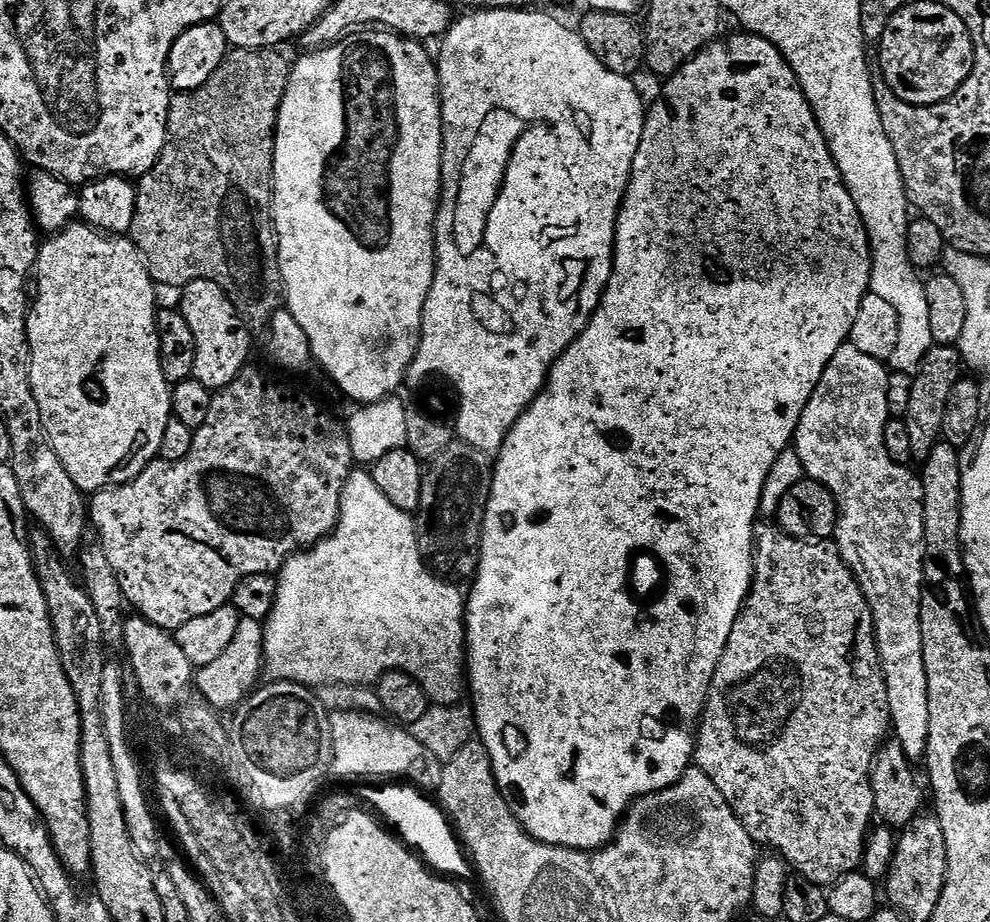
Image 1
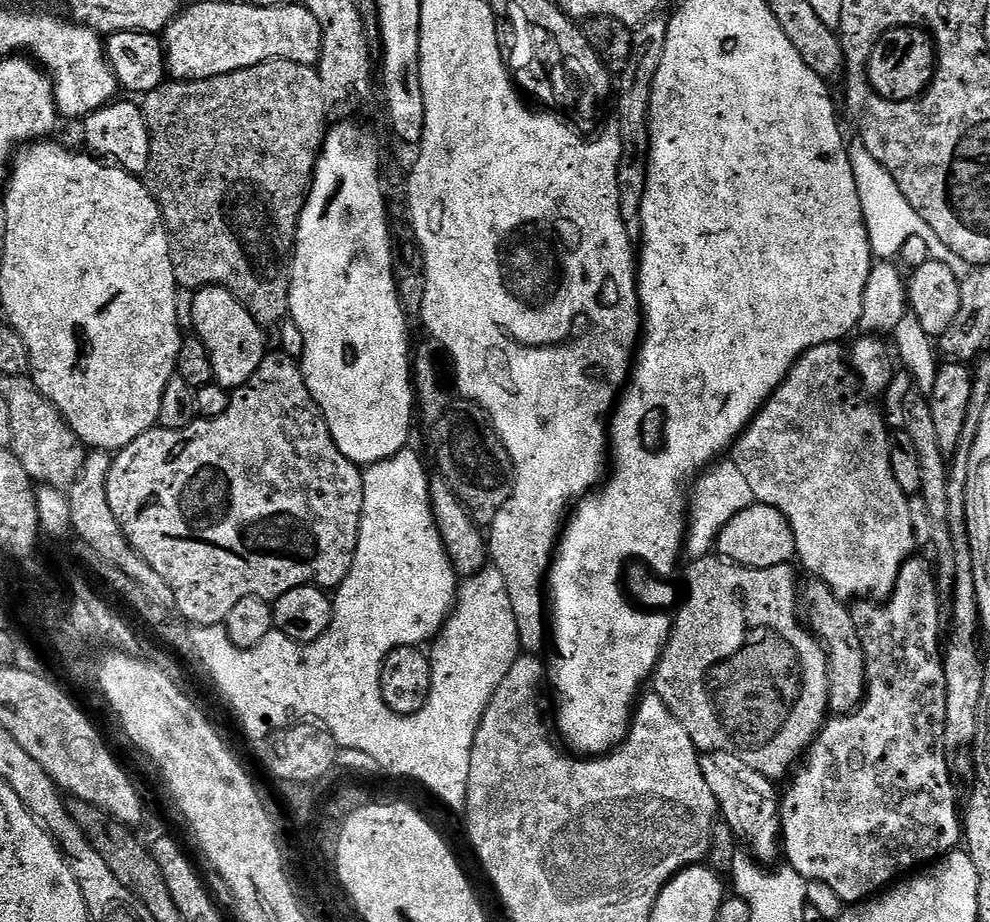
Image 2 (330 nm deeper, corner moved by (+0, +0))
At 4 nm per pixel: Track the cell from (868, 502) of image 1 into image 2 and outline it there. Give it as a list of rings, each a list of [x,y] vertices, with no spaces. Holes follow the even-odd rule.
[[[839,343],[823,344],[814,346],[806,354],[800,356],[800,360],[790,370],[790,374],[774,390],[774,394],[760,407],[760,413],[757,414],[748,427],[736,437],[734,447],[731,449],[731,459],[742,470],[742,475],[746,478],[746,483],[750,486],[753,497],[761,504],[769,504],[782,514],[788,516],[790,526],[794,530],[794,542],[796,543],[796,554],[799,563],[804,563],[812,571],[811,575],[817,580],[823,581],[834,594],[845,602],[859,602],[862,600],[871,600],[873,602],[883,602],[887,600],[888,595],[894,590],[898,582],[898,574],[902,566],[908,560],[908,557],[917,551],[916,548],[916,528],[912,525],[912,508],[910,498],[898,486],[894,479],[894,470],[890,470],[890,442],[892,437],[890,429],[884,423],[884,414],[879,407],[871,404],[869,397],[860,386],[856,379],[855,372],[852,371],[850,356],[847,351],[840,349]]]

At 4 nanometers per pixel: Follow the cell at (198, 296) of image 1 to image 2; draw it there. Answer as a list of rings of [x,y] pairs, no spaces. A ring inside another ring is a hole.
[[[210,287],[199,289],[193,298],[194,334],[204,343],[214,366],[213,381],[223,388],[235,390],[241,388],[262,366],[266,355],[264,348],[265,329],[254,322],[250,310],[234,298],[224,288]]]

